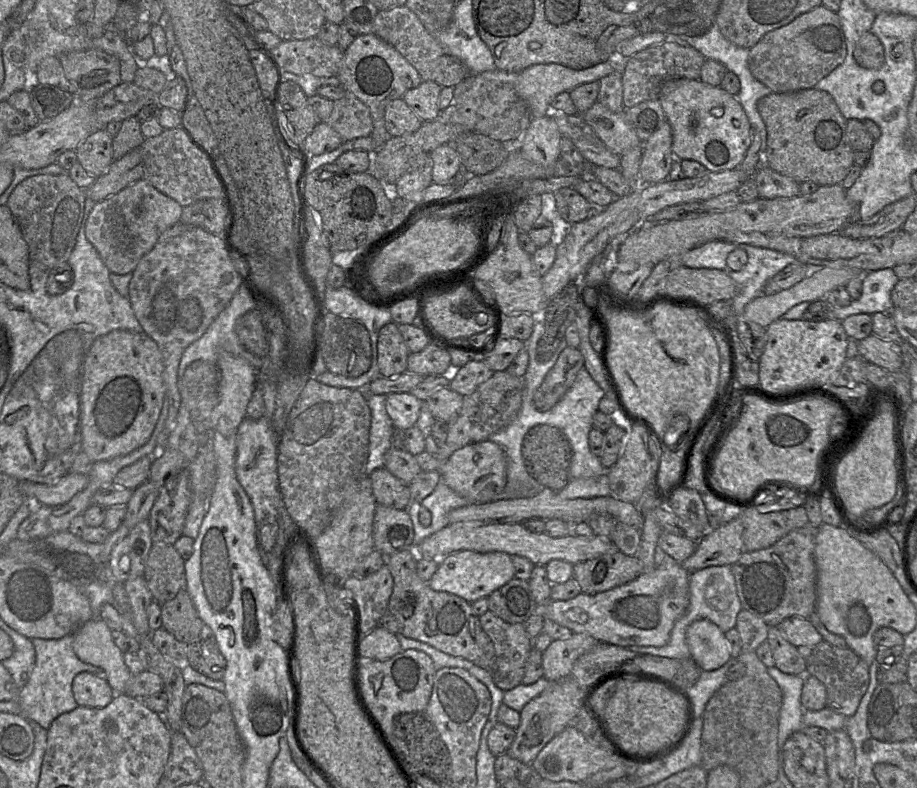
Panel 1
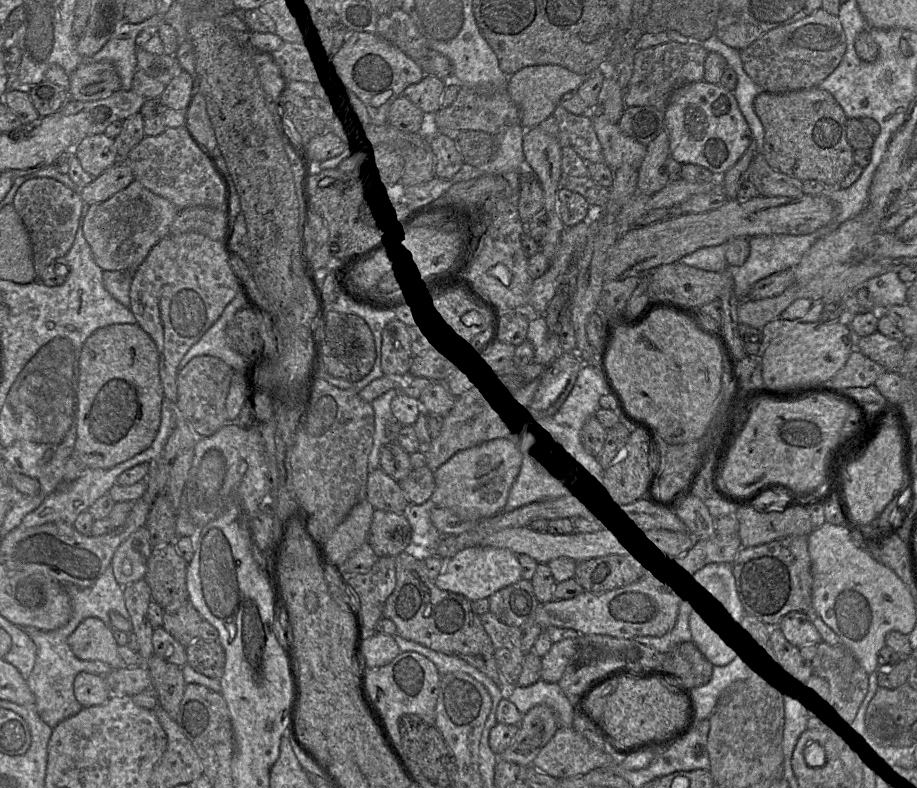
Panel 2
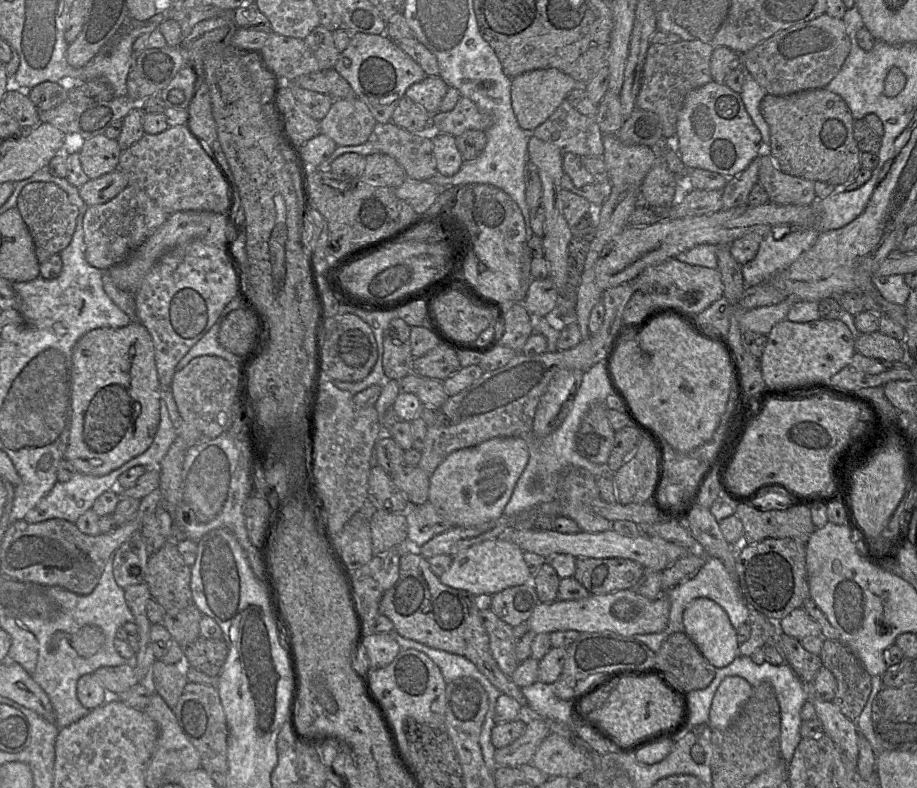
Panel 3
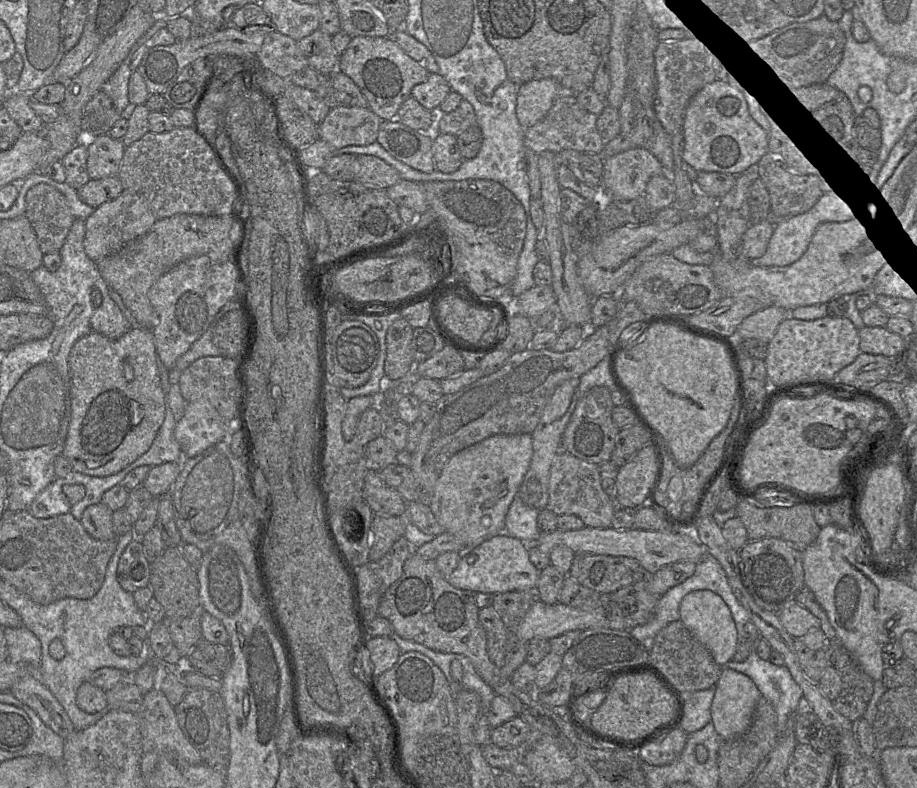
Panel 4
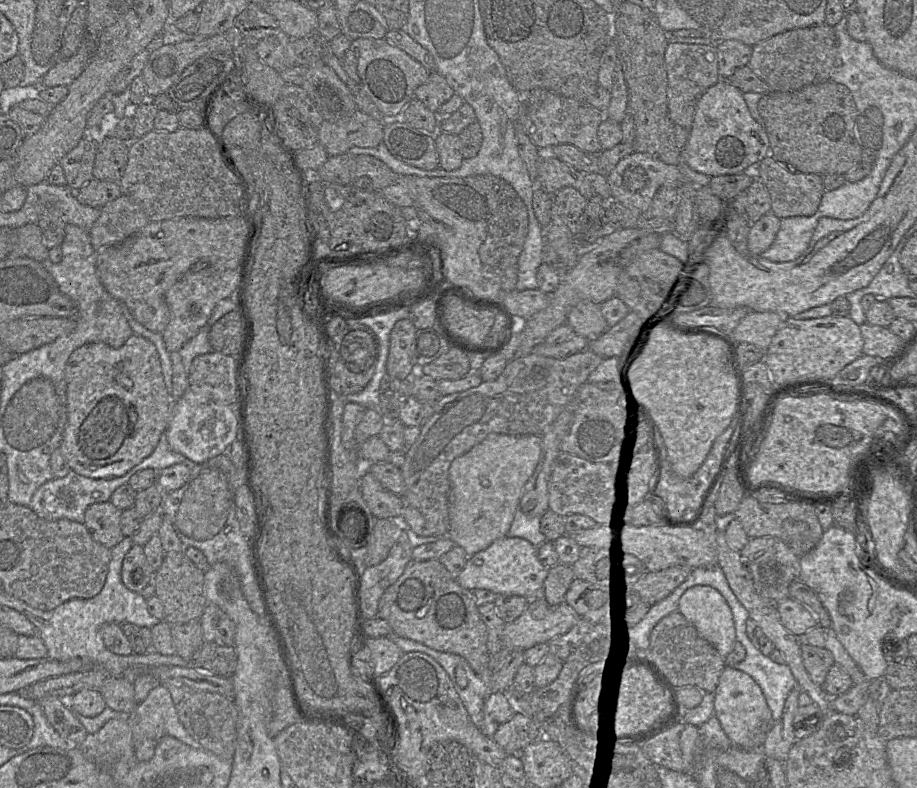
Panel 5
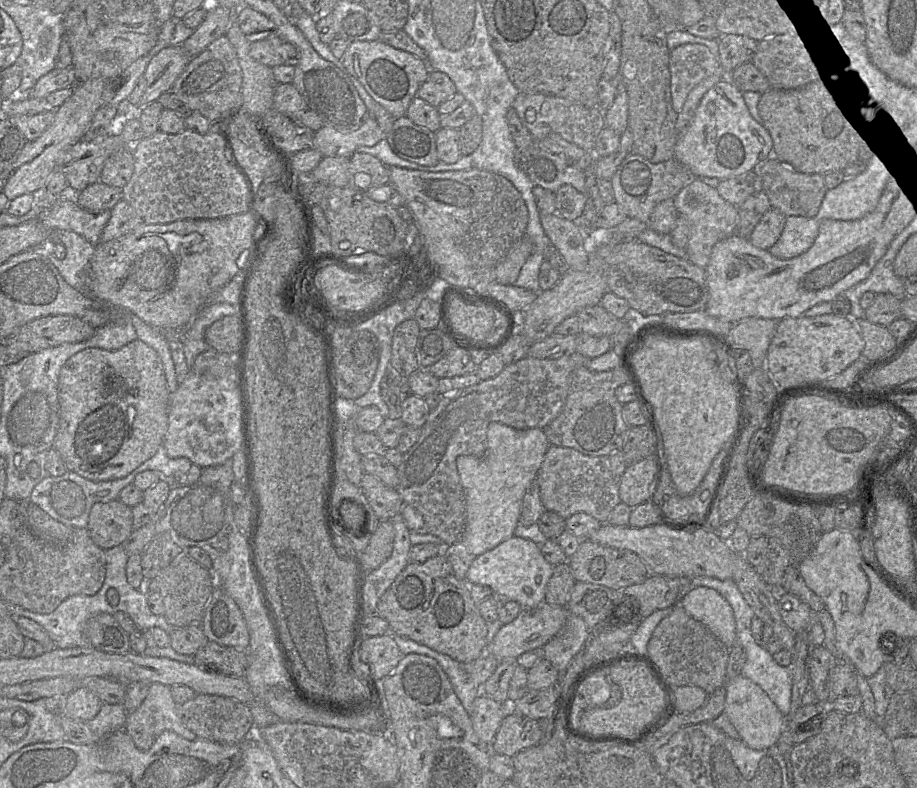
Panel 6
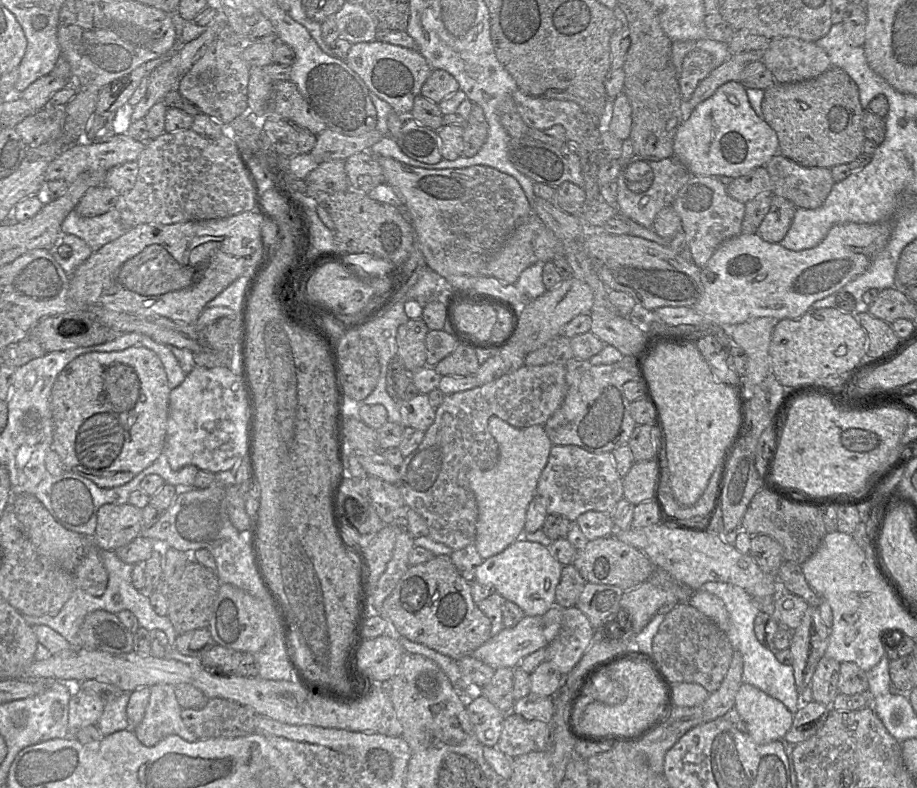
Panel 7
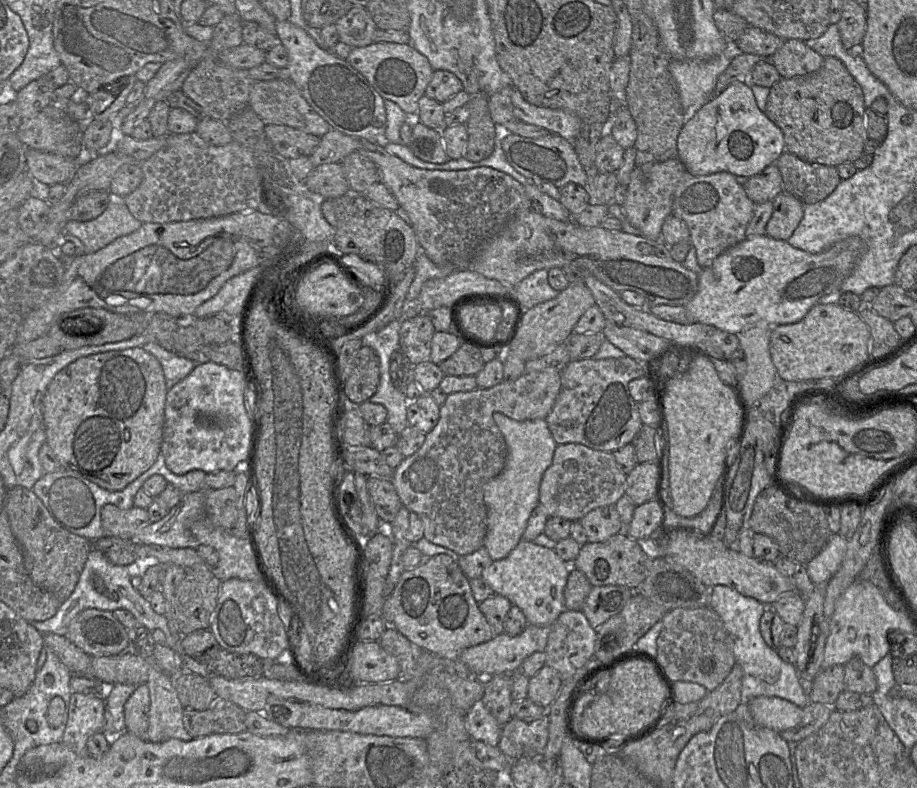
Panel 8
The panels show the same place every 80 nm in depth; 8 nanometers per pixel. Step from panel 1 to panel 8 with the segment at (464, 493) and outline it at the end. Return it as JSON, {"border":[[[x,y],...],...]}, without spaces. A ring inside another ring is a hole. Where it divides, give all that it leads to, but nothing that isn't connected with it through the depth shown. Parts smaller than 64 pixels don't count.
{"border":[[[494,413],[493,420],[507,445],[503,471],[483,487],[487,507],[487,533],[484,548],[493,561],[506,558],[523,539],[524,531],[533,510],[539,503],[539,489],[543,474],[551,465],[557,443],[546,419],[517,421],[504,414]]]}

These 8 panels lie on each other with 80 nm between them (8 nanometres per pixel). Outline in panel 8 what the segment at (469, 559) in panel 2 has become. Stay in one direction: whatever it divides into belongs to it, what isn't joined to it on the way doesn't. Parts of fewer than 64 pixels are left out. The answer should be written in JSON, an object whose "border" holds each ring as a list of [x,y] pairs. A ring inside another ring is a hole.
{"border":[[[522,539],[504,559],[493,561],[481,578],[495,594],[506,597],[519,607],[528,624],[552,626],[565,610],[564,589],[571,565],[565,563],[554,551],[533,541]]]}

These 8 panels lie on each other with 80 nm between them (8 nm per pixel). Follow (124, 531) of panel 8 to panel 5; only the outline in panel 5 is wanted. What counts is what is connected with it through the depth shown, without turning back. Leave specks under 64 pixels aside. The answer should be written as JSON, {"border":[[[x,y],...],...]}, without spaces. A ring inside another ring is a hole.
{"border":[[[109,501],[95,503],[87,507],[83,524],[96,542],[111,549],[124,537],[121,513],[122,510]]]}

